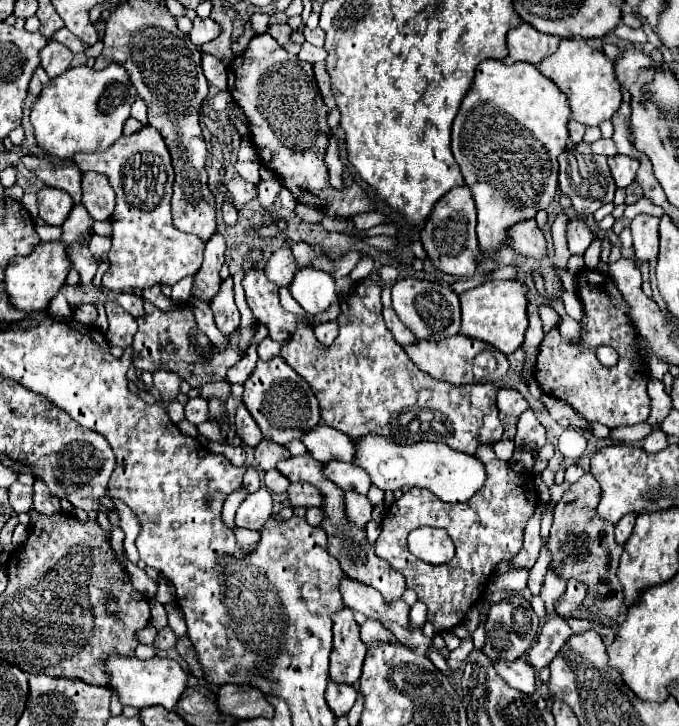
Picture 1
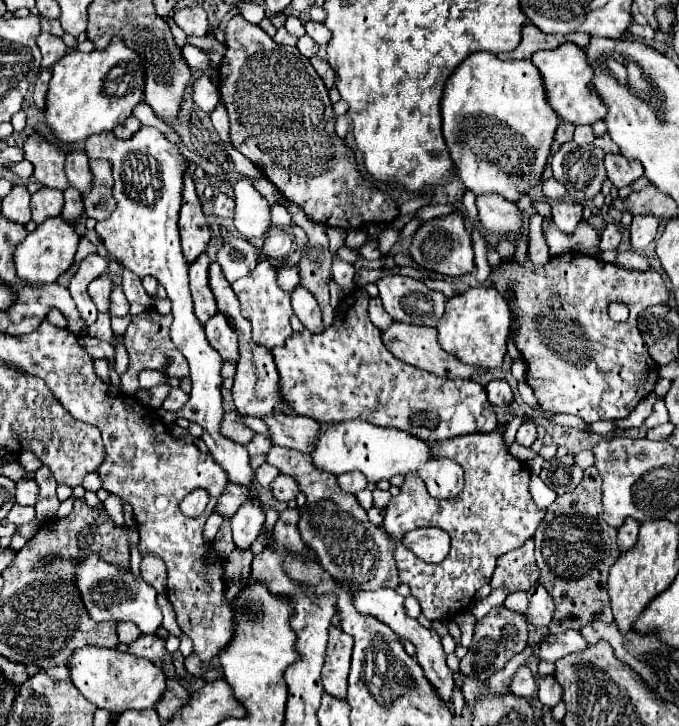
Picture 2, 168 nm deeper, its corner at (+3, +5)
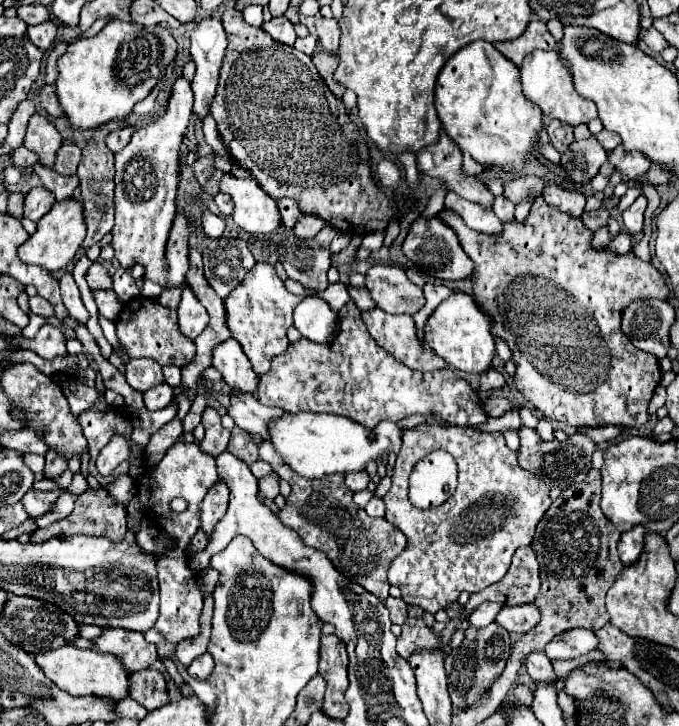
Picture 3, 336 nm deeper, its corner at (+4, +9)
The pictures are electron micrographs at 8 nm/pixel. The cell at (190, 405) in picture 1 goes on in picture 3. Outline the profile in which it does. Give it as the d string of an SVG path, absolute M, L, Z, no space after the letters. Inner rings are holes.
M164 382L164 384L158 384L150 390L144 392L144 406L148 410L160 410L160 408L166 408L172 400L172 388Z

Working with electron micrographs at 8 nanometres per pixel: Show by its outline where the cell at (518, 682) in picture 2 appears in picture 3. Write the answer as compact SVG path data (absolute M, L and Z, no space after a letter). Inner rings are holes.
M518 684L512 694L514 694L514 700L516 700L518 704L524 704L524 706L530 706L530 704L532 704L532 690L530 690L530 686Z

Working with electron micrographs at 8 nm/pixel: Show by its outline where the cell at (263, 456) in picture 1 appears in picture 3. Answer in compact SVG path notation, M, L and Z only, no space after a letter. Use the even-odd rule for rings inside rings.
M238 426L232 430L232 436L230 436L230 442L228 442L226 450L230 454L234 454L236 458L240 458L242 462L246 462L248 466L258 460L258 448L256 448L256 444L250 440L250 434L240 430Z

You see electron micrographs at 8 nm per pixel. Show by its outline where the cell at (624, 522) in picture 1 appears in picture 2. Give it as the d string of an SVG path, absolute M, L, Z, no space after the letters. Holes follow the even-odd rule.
M627 518L627 520L619 526L617 544L619 544L619 550L621 550L621 552L629 550L629 548L637 542L637 532L639 532L639 522L633 520L633 518Z

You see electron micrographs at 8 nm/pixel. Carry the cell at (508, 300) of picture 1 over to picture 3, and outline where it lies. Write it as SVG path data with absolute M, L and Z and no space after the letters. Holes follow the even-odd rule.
M454 292L438 304L424 326L426 344L452 368L462 372L486 372L494 356L494 338L490 334L492 320L476 306L474 298L464 292Z

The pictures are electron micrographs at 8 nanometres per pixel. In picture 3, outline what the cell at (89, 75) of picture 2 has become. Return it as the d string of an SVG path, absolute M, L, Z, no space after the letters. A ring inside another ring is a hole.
M110 20L96 36L92 38L78 38L68 44L68 50L58 58L60 76L56 80L56 94L58 100L74 128L98 128L110 120L124 118L132 112L134 104L144 100L152 88L164 78L168 64L176 56L176 40L172 38L170 30L162 28L160 24L142 26L136 22L124 20Z

